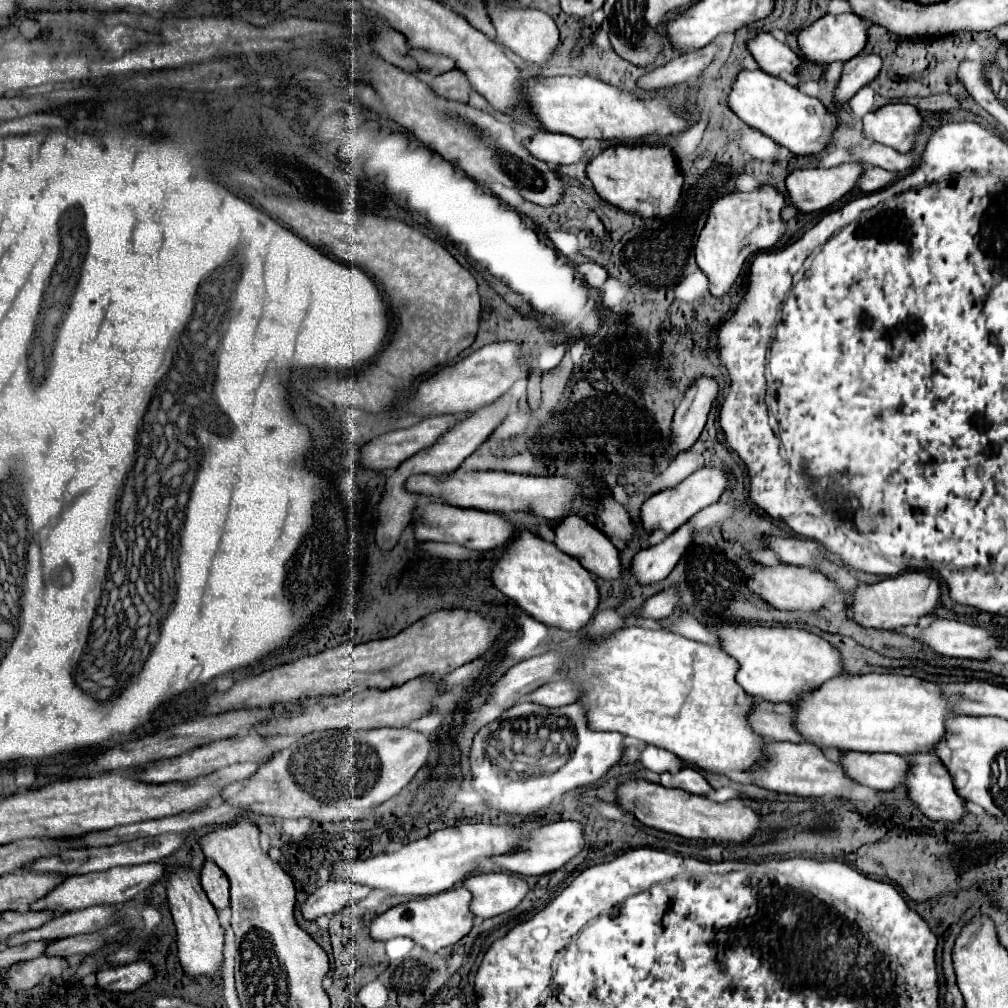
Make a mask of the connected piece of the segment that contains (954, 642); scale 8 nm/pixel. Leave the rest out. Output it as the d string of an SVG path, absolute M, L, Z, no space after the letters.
M942 618L922 628L922 632L916 638L926 646L930 646L932 650L936 650L938 654L952 658L986 660L988 650L1004 646L1004 642L986 628Z

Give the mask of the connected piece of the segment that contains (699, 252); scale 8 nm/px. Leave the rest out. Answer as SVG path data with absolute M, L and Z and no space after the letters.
M760 186L754 192L732 192L720 196L708 212L706 224L696 242L696 264L710 282L710 294L722 296L740 276L744 262L762 246L774 246L786 230L780 212L786 198L774 186Z

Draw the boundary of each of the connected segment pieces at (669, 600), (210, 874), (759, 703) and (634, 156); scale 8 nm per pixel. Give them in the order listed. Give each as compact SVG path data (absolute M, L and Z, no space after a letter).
M662 590L660 594L652 596L640 610L642 618L652 618L652 620L662 620L672 614L674 606L678 602L678 590Z
M212 860L204 862L204 868L200 872L200 882L202 882L204 892L208 894L208 900L214 904L214 908L218 908L218 910L228 908L230 882L228 882L224 870L218 868L216 862L212 862Z
M756 700L748 714L750 728L760 732L760 736L768 740L792 740L792 742L806 742L794 728L792 728L792 706L790 704L774 704L768 700Z
M662 144L610 146L588 162L586 176L604 200L622 210L636 212L644 218L666 218L674 214L674 206L680 200L684 182L672 150Z

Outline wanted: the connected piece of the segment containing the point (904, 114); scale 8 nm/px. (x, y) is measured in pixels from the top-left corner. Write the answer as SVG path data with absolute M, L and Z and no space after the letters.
M886 104L862 118L862 134L896 152L910 152L922 116L910 104Z

